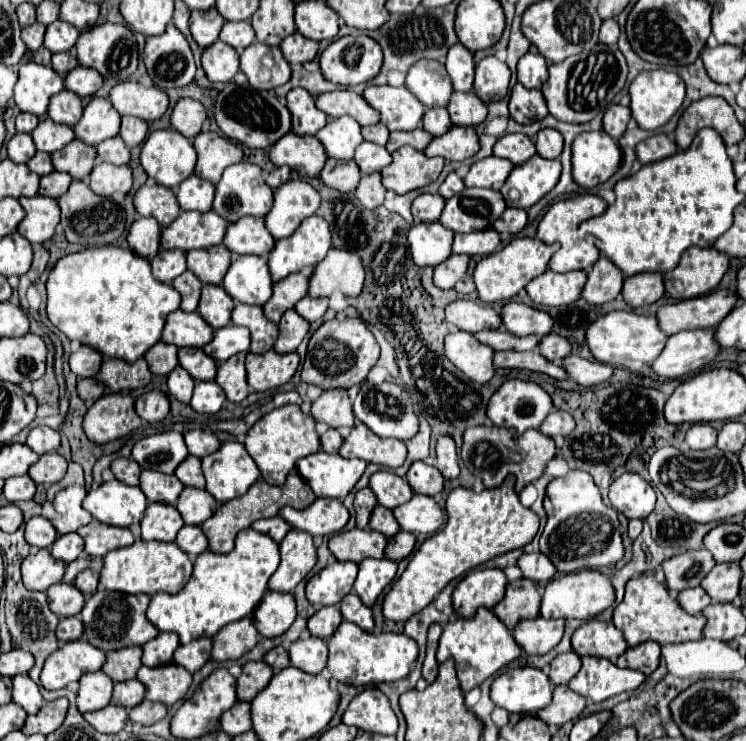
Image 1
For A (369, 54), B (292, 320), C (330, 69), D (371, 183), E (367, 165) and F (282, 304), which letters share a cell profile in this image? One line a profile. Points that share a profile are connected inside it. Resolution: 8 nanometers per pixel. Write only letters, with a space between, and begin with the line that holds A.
A C
B
D
E
F

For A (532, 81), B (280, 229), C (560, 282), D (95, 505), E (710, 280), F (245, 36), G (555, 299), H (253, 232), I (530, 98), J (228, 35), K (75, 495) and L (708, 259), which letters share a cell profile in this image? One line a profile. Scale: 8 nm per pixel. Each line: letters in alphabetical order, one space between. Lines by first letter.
A
B
C G
D
E L
F J
H
I
K

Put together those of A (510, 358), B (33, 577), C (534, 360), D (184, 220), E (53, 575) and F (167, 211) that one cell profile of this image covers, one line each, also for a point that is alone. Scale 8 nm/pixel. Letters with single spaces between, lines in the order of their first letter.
A C
B E
D
F

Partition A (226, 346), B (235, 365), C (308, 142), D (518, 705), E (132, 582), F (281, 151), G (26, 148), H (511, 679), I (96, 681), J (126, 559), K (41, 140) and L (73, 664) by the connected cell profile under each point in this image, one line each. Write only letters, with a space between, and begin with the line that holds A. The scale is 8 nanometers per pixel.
A
B
C F
D H
E J
G
I
K
L

